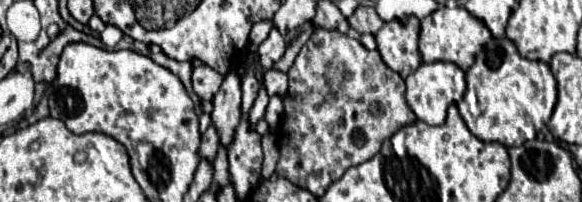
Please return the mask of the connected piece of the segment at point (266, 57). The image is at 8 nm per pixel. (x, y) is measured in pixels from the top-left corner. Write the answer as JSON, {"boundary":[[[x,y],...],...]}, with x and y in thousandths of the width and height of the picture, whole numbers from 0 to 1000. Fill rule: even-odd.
{"boundary":[[[476,139],[466,149],[459,198],[445,228],[445,317],[452,347],[462,347],[490,267],[490,188]]]}

